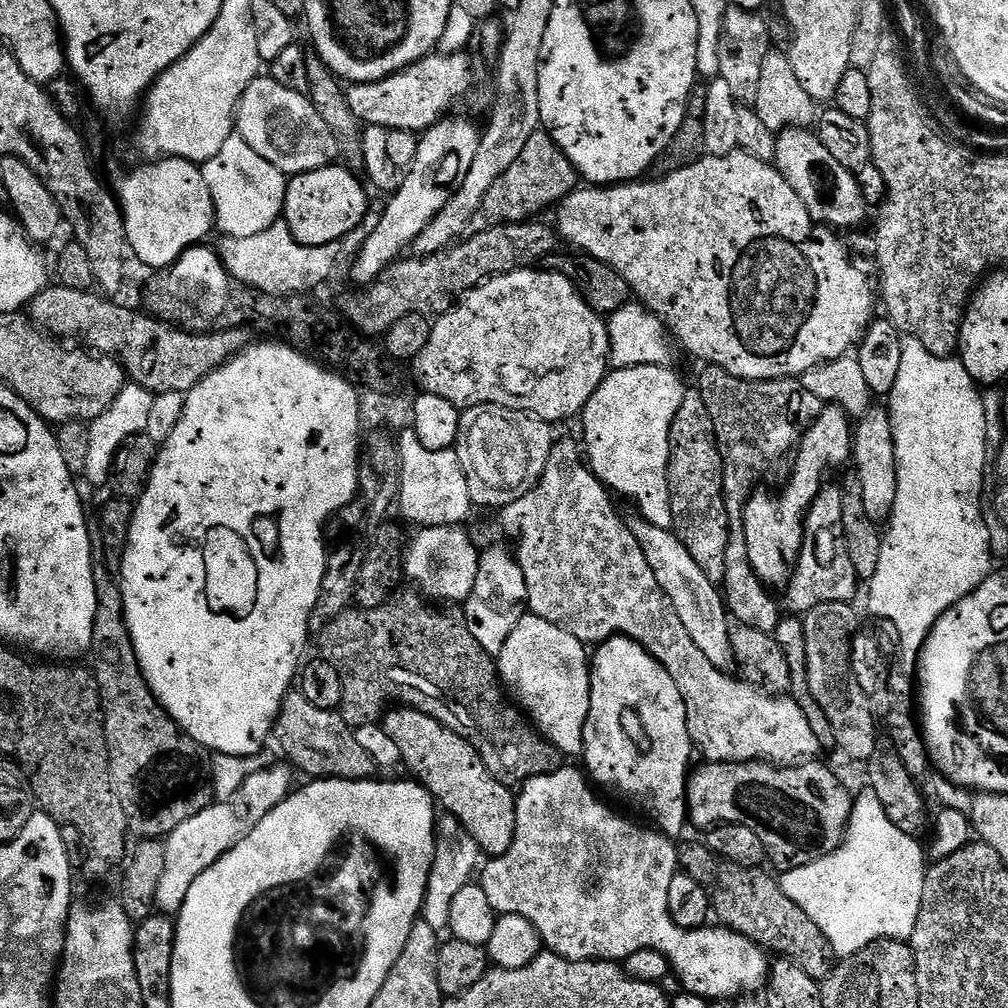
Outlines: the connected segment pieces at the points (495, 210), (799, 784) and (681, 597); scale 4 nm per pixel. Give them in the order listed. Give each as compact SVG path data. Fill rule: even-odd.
M546 131L536 132L526 141L522 155L516 159L490 186L486 198L482 198L482 206L478 206L478 214L470 222L468 232L475 234L497 228L503 224L523 224L531 221L539 212L555 209L560 201L564 200L571 192L575 192L581 183L582 177L576 168L566 158L566 154L554 142L554 138Z
M744 760L740 764L713 764L711 762L701 763L701 768L691 773L688 778L688 818L691 827L707 830L716 827L717 824L737 824L738 826L750 826L758 838L762 838L762 846L766 846L770 860L780 867L780 870L790 868L801 868L815 860L830 855L834 850L840 848L844 841L844 833L848 830L848 823L852 818L852 805L854 803L853 793L848 793L848 788L821 762L805 762L795 766L777 766L771 762L762 760Z
M643 518L628 520L628 529L638 538L638 546L642 546L642 554L646 554L646 562L650 562L650 570L654 570L654 578L658 578L658 586L670 598L678 618L682 618L682 626L694 644L714 666L728 670L735 665L736 654L730 646L730 613L726 607L725 597L721 589L706 574L702 574L702 566L690 558L690 550L682 546L675 532L667 528L659 528Z

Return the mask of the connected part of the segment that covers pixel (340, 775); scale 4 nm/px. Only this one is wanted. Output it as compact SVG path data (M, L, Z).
M298 690L289 692L280 708L274 740L280 743L279 751L284 751L289 756L287 759L297 769L300 767L308 778L371 780L378 772L374 758L370 758L370 754L366 754L362 746L358 746L355 731L342 719L339 711L318 710L318 706L310 703Z

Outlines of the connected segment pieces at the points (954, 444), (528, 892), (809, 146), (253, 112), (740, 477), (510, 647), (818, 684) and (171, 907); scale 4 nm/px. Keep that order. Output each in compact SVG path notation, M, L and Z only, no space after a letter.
M904 336L902 342L902 367L898 370L898 382L894 382L892 395L887 397L886 407L888 417L892 420L892 433L894 434L894 446L896 447L896 473L898 474L898 490L896 491L896 502L892 507L890 525L886 530L886 543L882 550L882 559L878 562L876 576L867 585L868 608L873 612L875 619L880 622L887 622L896 627L900 639L909 645L919 645L928 639L940 616L956 604L961 604L971 592L986 577L994 571L994 557L990 544L990 531L986 528L984 513L986 511L986 498L984 502L984 467L989 467L990 453L987 446L986 410L983 408L984 397L976 381L970 378L966 366L958 358L946 356L935 356L918 342L918 338Z
M565 766L559 768L549 776L539 776L533 780L524 781L516 796L516 833L514 842L506 854L491 857L483 865L478 876L478 883L482 890L486 890L486 898L490 898L490 906L500 916L521 916L526 918L538 930L543 947L549 953L561 956L564 960L607 960L609 962L624 962L627 956L636 956L643 948L649 948L660 956L665 956L672 963L674 971L680 975L683 991L698 994L703 1000L715 1002L715 1000L728 1000L731 996L743 997L745 994L760 994L765 991L770 979L770 960L765 949L755 944L750 938L746 938L740 932L734 932L731 928L723 926L705 926L702 928L680 928L674 922L670 914L670 882L674 882L678 865L676 862L677 845L669 837L655 827L643 828L624 816L619 816L612 808L607 808L602 801L596 800L594 793L588 789L590 780L579 767Z
M786 128L776 137L774 166L790 182L790 186L802 198L813 220L833 230L856 228L870 213L869 204L859 188L857 173L846 170L822 146L819 135L807 128Z
M261 74L256 77L254 82L250 82L246 94L240 99L240 109L236 112L235 131L250 146L250 150L262 154L262 158L266 158L266 162L270 162L270 166L278 166L278 170L282 170L284 175L289 178L310 170L327 168L337 159L336 135L322 120L309 97L303 92L286 90L286 86L282 86L268 74Z
M716 364L701 367L700 384L698 391L706 402L706 410L710 410L710 418L714 422L716 439L720 441L720 451L724 458L724 505L728 511L728 527L733 524L744 524L743 508L752 498L752 493L757 491L760 479L783 458L799 445L806 428L798 420L811 422L820 417L820 412L826 405L799 379L785 378L782 380L747 380L730 374Z
M526 614L518 622L518 626L514 626L514 634L506 638L506 646L502 646L498 657L498 671L511 699L523 709L536 731L550 741L565 758L583 757L584 731L590 714L590 686L592 685L590 652L585 644L560 625Z
M826 602L802 616L806 630L806 666L810 678L810 694L818 698L818 706L826 710L830 726L834 726L836 748L852 760L867 762L874 754L878 739L878 721L872 712L868 695L858 686L852 669L852 643L862 627L851 603Z
M277 762L270 768L263 768L258 774L252 774L238 790L238 794L229 800L214 802L202 814L194 814L194 818L186 818L178 830L174 830L164 840L166 850L166 870L162 873L162 882L158 882L156 907L161 913L176 914L186 902L186 894L190 894L190 886L198 882L198 878L206 870L216 856L224 856L231 848L238 846L274 806L278 806L293 791L293 769L287 763Z

